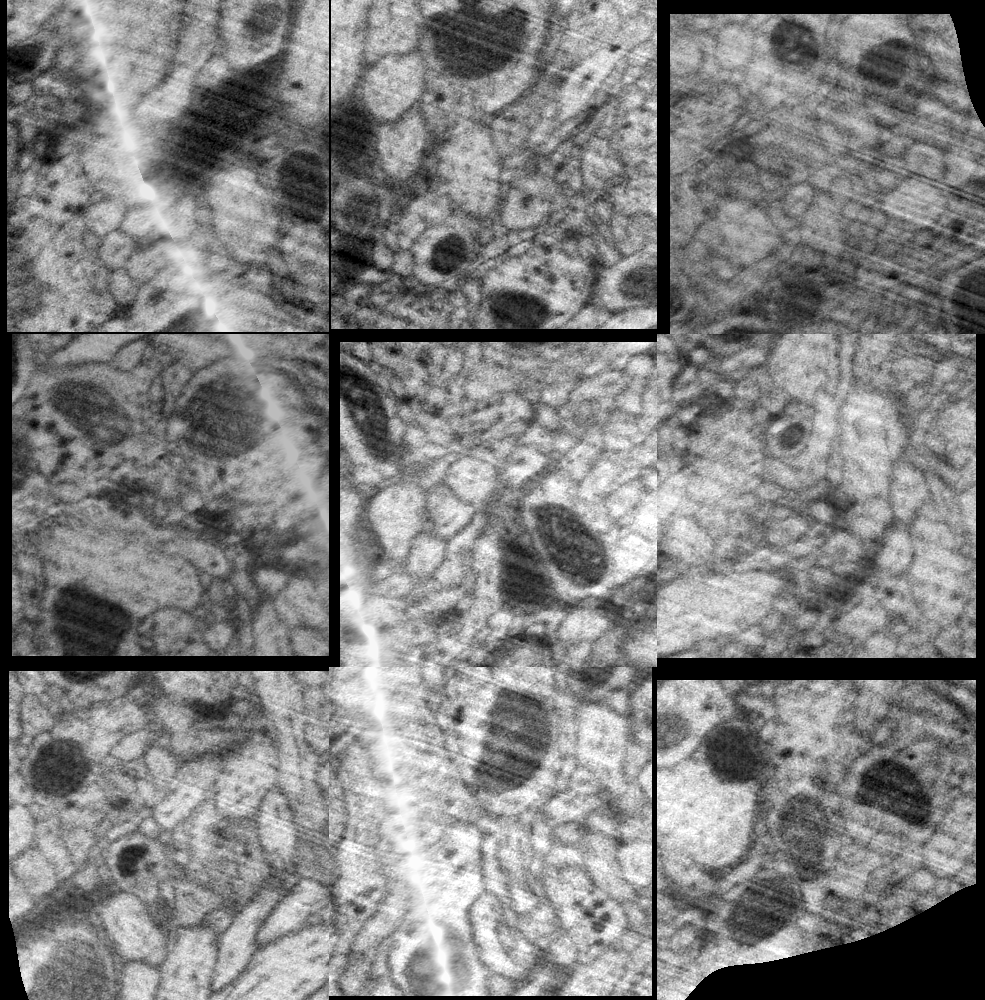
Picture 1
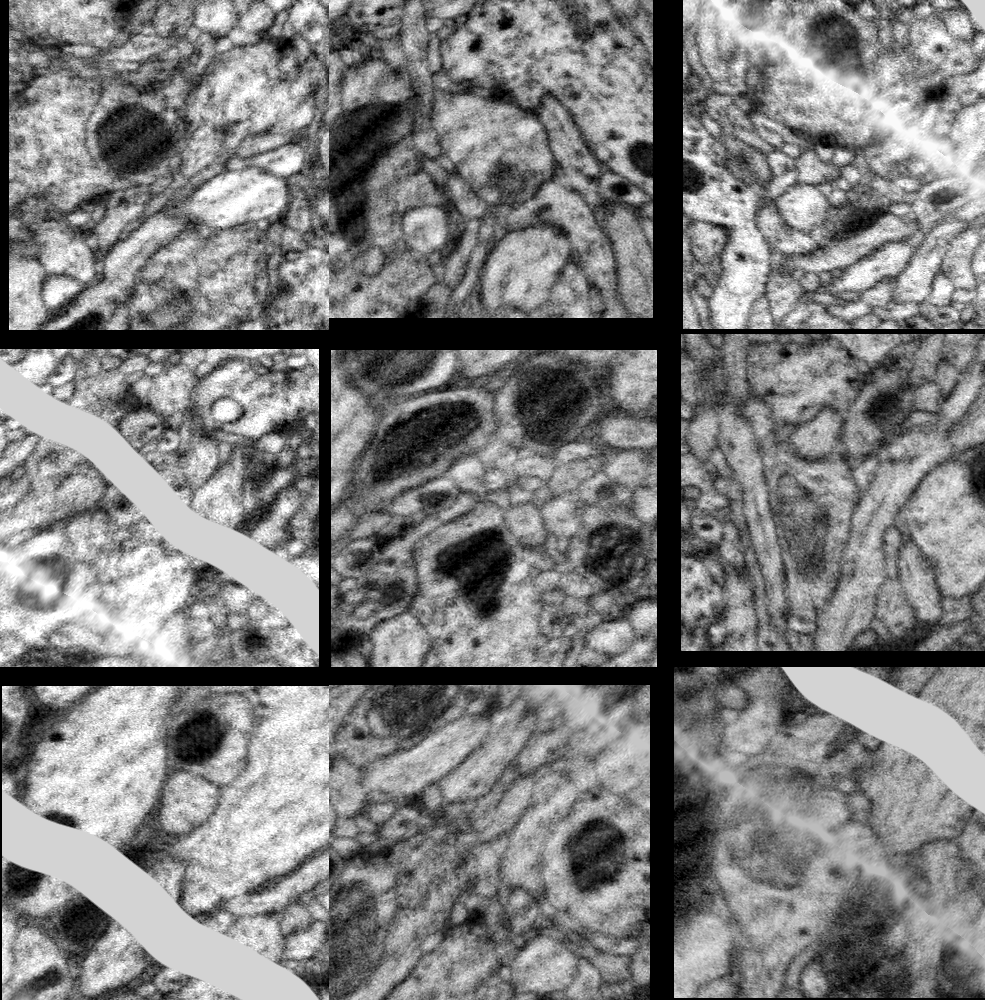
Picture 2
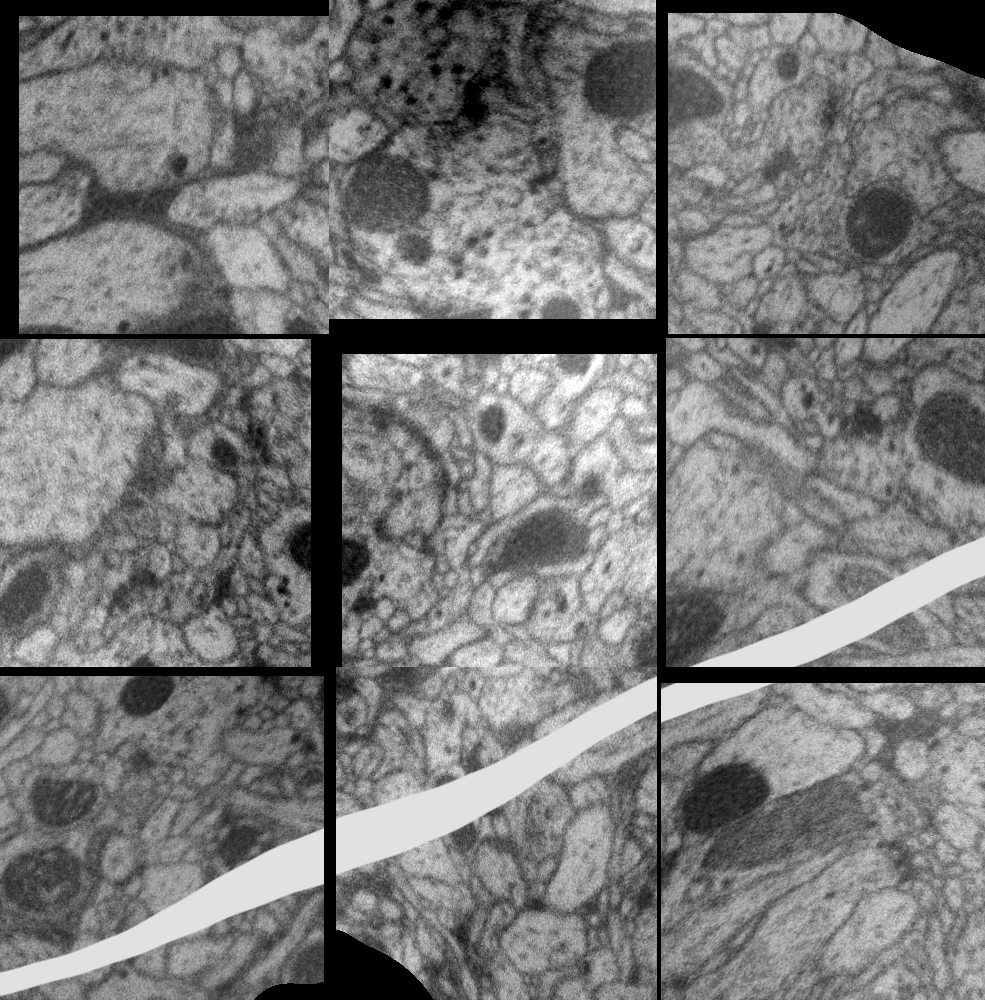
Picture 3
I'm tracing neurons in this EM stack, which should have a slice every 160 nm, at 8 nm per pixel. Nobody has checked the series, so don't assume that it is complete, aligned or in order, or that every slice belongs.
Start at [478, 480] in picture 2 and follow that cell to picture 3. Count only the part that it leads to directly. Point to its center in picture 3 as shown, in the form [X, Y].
[38, 647]

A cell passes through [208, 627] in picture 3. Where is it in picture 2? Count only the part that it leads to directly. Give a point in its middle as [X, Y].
[400, 650]

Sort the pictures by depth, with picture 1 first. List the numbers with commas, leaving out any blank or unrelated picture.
1, 3, 2

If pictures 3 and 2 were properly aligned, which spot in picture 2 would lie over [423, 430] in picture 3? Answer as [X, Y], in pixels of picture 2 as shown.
[767, 86]

